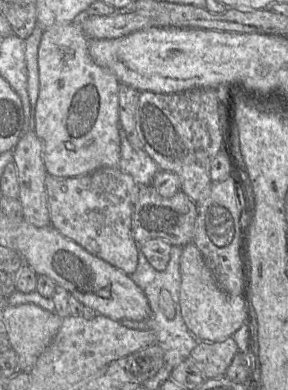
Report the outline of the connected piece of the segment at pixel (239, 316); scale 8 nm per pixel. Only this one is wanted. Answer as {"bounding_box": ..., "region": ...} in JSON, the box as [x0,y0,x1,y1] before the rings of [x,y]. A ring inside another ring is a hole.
{"bounding_box":[180,243,249,342],"region":[[[193,243],[183,247],[180,273],[181,315],[188,330],[198,341],[222,342],[232,337],[249,319],[248,303],[244,303],[241,296],[229,295],[218,286],[201,252]]]}

